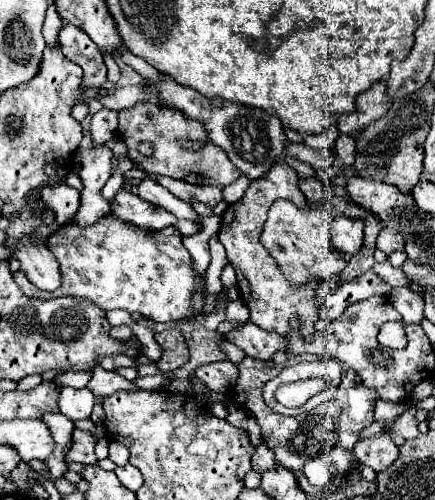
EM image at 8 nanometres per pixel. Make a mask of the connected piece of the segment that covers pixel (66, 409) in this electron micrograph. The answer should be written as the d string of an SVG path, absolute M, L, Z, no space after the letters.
M63 388L59 396L59 410L71 418L71 420L81 420L89 418L91 410L95 404L95 396L89 388Z

